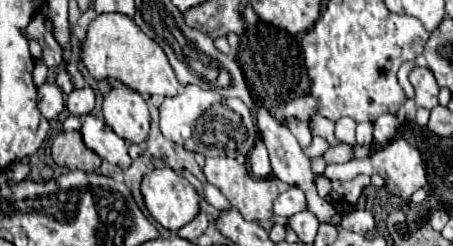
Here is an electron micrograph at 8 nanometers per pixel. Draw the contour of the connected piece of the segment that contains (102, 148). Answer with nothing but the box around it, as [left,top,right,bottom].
[82,115,132,169]

